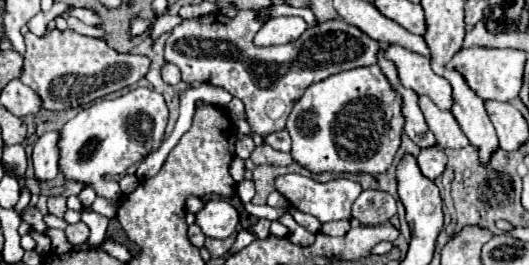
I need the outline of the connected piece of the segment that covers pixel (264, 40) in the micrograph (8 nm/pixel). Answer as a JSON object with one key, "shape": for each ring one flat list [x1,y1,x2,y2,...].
{"shape":[[282,16,282,18,270,18,264,28,256,34,254,44,256,46,278,46,288,44,304,34,308,24,298,16]]}

